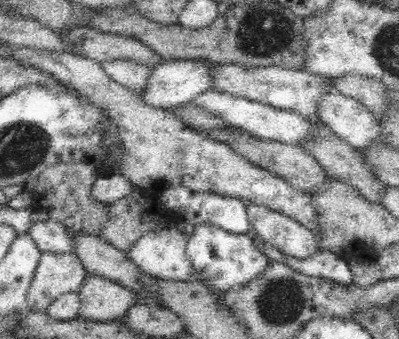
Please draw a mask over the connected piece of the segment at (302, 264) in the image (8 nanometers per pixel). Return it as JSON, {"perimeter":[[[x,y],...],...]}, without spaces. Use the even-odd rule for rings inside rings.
{"perimeter":[[[250,226],[246,234],[250,235],[250,237],[257,238],[257,240],[254,241],[256,247],[262,250],[272,261],[287,264],[306,276],[335,280],[337,283],[343,285],[354,283],[354,275],[352,275],[352,269],[349,267],[349,260],[337,253],[319,249],[314,256],[304,258],[304,260],[298,260],[297,258],[287,256],[287,254],[276,249],[274,245],[260,239],[252,226]]]}

